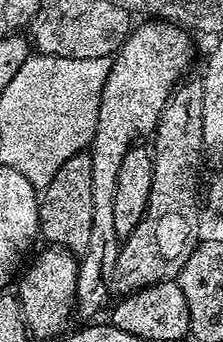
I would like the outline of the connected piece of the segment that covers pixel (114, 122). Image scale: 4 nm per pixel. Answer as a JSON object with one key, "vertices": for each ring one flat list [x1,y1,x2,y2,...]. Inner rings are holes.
{"vertices":[[144,21,133,26,128,33,128,39,123,43,112,59,112,68,106,77,106,85,102,89,100,108,98,109,98,125,90,144,92,156,92,210,90,224,90,245,86,245,82,258,78,263,76,278,76,302,74,304,75,318,80,321,92,321,104,307,104,302,110,299,108,286,110,276,114,273,114,265,118,262,118,253,122,236,114,230,114,189,118,185,118,169,122,166,122,157,134,146,143,135,151,136,160,120,162,109,173,91,180,86,182,80,189,74,188,66,192,63,192,39,183,26,161,21]]}

